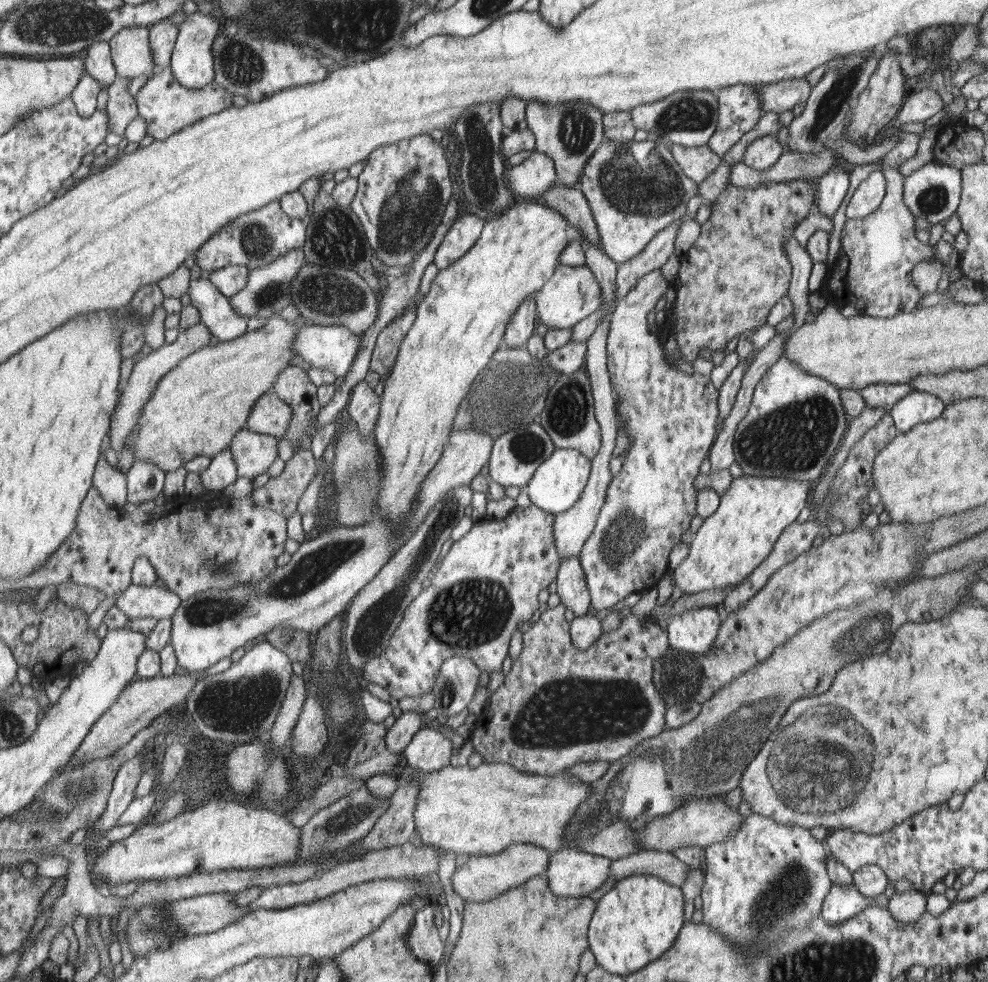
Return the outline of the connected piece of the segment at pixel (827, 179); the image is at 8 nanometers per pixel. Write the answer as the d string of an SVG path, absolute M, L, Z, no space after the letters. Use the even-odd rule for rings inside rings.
M832 166L828 173L820 178L818 206L815 207L815 212L819 212L826 218L833 218L842 200L848 194L850 173L850 170L844 170L842 166Z

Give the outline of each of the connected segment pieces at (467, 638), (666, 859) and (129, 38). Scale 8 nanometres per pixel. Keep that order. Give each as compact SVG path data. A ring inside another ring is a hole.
M531 505L524 509L516 507L502 520L490 518L474 523L467 534L453 541L448 553L435 568L430 586L422 589L406 608L406 614L390 636L388 646L380 655L364 663L362 678L367 683L380 684L386 688L388 695L400 700L405 696L417 697L431 692L440 666L452 656L470 658L482 672L498 672L506 660L510 646L508 640L514 630L538 612L538 592L544 590L559 572L560 554L556 550L552 530L554 520L554 514Z
M649 850L612 860L610 876L618 881L632 875L656 875L669 884L682 886L688 880L689 869L672 853Z
M138 26L120 30L109 44L117 77L132 80L144 75L150 78L154 74L156 64L152 56L150 28Z

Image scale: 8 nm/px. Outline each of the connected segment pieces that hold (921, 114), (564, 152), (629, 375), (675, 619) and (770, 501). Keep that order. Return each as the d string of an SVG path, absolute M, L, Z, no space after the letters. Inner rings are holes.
M924 87L908 97L898 111L896 120L899 120L902 125L924 122L934 114L938 114L943 107L944 102L940 94L930 87Z
M536 99L526 103L527 128L536 136L536 152L542 152L554 160L557 182L562 186L577 187L586 161L606 139L602 124L603 112L586 100L570 100L558 105L548 105Z
M660 269L647 273L626 297L619 300L610 319L610 333L606 337L607 370L617 398L619 425L630 435L632 444L622 455L622 469L613 476L605 508L579 554L591 604L596 610L613 608L634 590L650 588L662 578L668 566L668 554L681 540L682 532L690 528L694 514L698 514L696 502L699 496L696 496L694 479L698 477L698 468L706 460L708 450L711 450L718 429L719 388L708 376L699 373L690 376L678 372L674 365L668 365L661 339L650 333L648 313L671 283L660 273Z
M692 606L682 610L680 614L674 614L666 626L668 640L672 644L669 648L704 656L715 644L721 625L715 606Z
M743 474L733 479L720 497L718 509L694 533L686 559L673 569L674 586L683 595L698 594L733 586L750 577L775 548L784 529L808 506L812 487L809 481L780 477Z

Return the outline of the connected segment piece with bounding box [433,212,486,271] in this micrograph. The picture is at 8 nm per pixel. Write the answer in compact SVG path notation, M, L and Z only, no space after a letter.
M472 212L458 215L435 253L433 263L438 270L449 268L456 260L465 256L478 241L485 224L483 217Z

